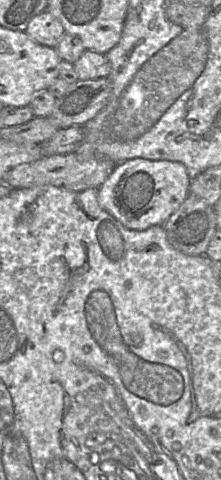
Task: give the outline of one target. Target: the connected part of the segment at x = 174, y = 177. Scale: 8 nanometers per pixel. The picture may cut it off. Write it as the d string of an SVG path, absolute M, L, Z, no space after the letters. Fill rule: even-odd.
M133 158L115 166L98 188L98 202L126 228L146 230L154 225L163 225L180 207L190 192L191 181L181 162Z

